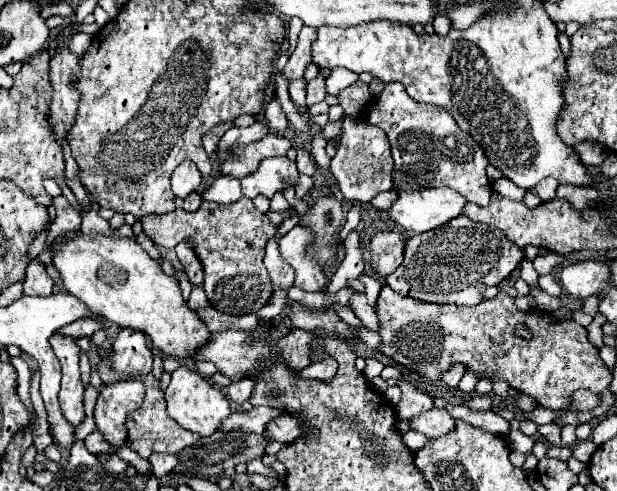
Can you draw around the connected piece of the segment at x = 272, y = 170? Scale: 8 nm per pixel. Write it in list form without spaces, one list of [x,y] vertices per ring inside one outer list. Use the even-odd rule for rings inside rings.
[[[271,157],[259,163],[257,171],[243,177],[243,195],[255,199],[257,195],[273,197],[275,191],[283,191],[287,185],[297,183],[297,167],[287,157]]]

